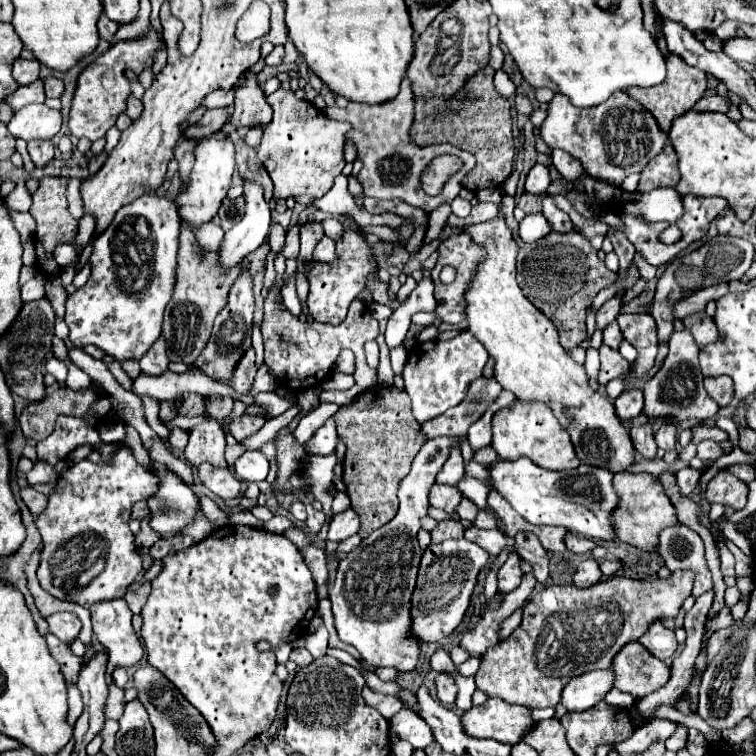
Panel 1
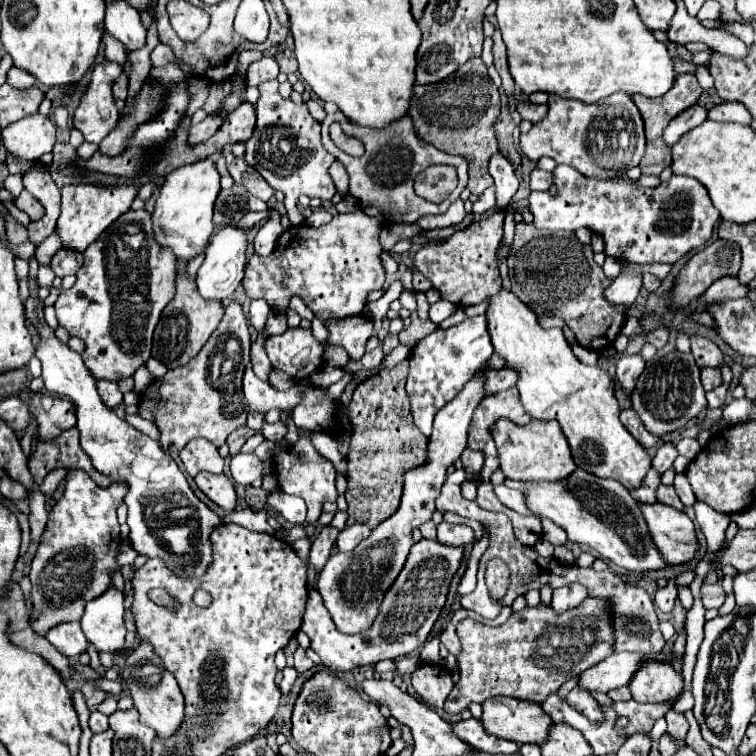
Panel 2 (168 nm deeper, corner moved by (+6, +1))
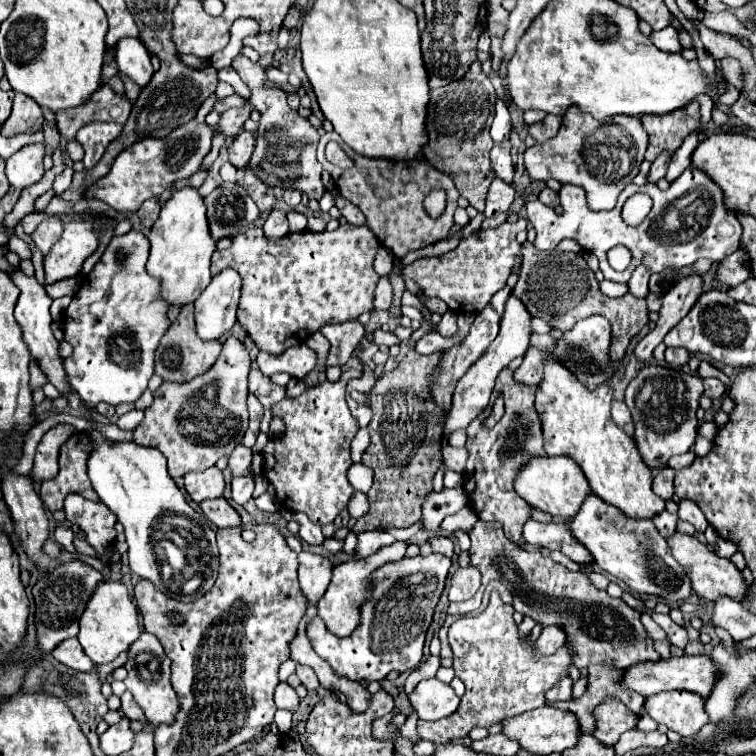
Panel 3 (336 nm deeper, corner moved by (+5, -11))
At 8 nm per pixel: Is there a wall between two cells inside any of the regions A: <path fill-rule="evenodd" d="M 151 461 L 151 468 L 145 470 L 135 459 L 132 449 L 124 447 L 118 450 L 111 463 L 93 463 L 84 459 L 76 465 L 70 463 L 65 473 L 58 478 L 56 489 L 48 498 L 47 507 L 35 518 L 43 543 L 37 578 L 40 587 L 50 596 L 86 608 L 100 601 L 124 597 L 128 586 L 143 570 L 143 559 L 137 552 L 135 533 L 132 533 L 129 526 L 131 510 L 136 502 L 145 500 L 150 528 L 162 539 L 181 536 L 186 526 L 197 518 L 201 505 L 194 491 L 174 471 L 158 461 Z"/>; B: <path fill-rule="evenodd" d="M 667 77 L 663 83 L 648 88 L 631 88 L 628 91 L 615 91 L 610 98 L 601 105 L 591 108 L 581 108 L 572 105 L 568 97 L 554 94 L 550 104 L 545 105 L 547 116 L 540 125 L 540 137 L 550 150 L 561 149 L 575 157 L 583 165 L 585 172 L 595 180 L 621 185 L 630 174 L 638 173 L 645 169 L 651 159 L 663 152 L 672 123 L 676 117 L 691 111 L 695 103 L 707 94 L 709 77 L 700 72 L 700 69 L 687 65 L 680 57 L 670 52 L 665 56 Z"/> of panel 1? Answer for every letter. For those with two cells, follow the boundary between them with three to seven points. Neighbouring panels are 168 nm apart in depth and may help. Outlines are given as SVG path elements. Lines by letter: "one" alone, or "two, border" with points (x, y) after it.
A: two, border (148, 470), (158, 479), (158, 487), (153, 494), (144, 499)
B: two, border (624, 92), (635, 98), (653, 116), (657, 125), (666, 133)

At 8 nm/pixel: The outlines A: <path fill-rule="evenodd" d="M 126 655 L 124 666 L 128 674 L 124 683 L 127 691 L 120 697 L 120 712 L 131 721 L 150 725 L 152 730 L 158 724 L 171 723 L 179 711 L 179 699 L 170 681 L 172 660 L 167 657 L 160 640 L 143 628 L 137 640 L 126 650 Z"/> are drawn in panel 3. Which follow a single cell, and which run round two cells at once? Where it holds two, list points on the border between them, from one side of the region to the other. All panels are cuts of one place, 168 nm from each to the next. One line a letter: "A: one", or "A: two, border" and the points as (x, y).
A: two, border (127, 691), (139, 704), (150, 724)

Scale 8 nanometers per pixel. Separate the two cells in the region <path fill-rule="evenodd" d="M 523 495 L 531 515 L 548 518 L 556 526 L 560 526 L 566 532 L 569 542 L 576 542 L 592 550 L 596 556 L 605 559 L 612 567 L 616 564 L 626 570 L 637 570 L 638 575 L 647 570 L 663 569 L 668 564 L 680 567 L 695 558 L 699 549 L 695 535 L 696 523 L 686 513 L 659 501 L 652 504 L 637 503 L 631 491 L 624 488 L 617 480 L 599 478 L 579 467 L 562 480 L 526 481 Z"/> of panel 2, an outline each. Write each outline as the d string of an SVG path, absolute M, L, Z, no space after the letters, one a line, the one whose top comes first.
M577 467L562 480L524 482L523 495L531 515L548 518L566 532L569 542L592 550L612 567L616 564L640 575L667 566L650 539L637 501L617 480L599 478Z
M659 501L652 504L640 502L638 506L650 539L667 565L680 567L695 558L699 549L696 523L686 513Z

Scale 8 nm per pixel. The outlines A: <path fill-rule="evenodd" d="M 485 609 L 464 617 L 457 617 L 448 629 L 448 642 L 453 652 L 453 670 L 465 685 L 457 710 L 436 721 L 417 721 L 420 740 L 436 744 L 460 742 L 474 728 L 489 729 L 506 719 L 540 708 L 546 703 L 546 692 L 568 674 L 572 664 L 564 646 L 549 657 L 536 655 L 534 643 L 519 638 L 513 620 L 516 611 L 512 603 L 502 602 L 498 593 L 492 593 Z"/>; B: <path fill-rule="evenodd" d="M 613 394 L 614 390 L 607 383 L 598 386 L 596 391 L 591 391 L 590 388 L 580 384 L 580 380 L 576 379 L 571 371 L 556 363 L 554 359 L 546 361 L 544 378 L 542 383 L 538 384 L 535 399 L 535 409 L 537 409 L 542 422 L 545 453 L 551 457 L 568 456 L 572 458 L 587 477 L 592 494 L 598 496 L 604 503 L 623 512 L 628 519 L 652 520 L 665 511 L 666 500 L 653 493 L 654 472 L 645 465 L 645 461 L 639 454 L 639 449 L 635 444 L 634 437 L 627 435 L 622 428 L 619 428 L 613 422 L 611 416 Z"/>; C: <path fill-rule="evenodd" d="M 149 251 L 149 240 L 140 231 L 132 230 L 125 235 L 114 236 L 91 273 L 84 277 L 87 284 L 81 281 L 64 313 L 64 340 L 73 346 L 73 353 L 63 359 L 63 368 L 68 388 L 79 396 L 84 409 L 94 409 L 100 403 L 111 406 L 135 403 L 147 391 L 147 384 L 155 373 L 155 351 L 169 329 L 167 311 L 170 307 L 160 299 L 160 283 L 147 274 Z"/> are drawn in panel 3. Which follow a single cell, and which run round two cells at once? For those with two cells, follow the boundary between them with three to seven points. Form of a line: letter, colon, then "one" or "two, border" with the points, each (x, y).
A: one
B: one
C: one

